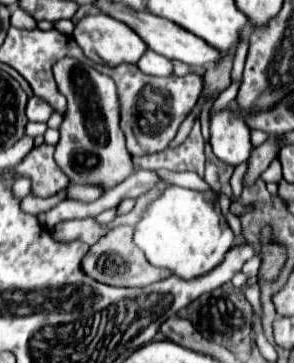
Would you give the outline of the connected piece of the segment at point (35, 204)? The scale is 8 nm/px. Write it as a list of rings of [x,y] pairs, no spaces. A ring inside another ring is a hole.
[[[66,189],[47,199],[42,199],[29,194],[21,200],[20,207],[25,213],[37,216],[40,213],[55,207],[56,204],[66,199],[65,196]]]

